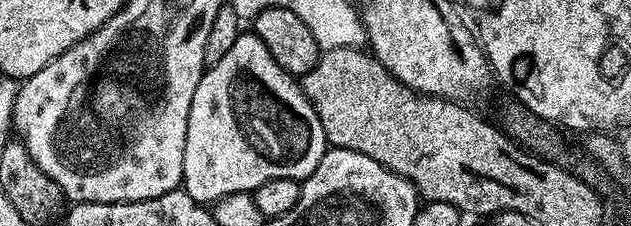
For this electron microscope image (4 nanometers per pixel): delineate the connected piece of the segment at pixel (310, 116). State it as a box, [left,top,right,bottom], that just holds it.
[181,30,328,206]

